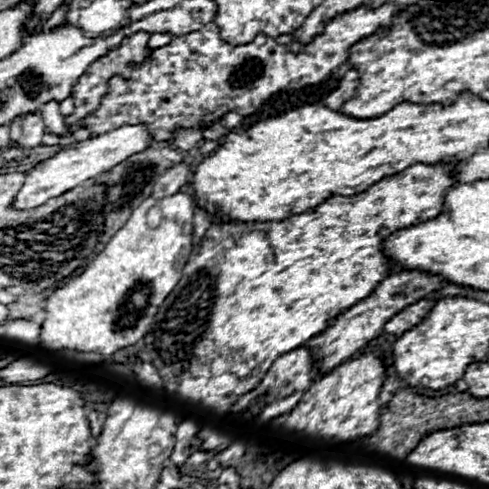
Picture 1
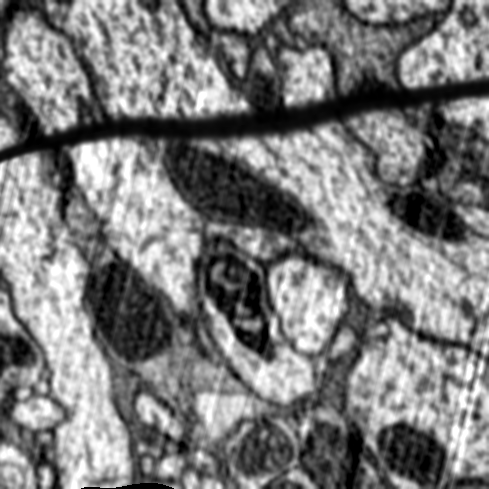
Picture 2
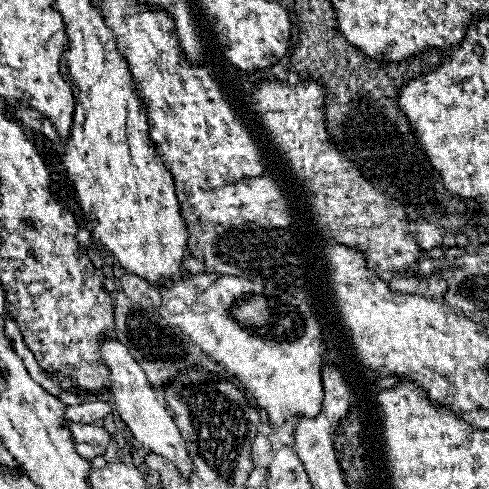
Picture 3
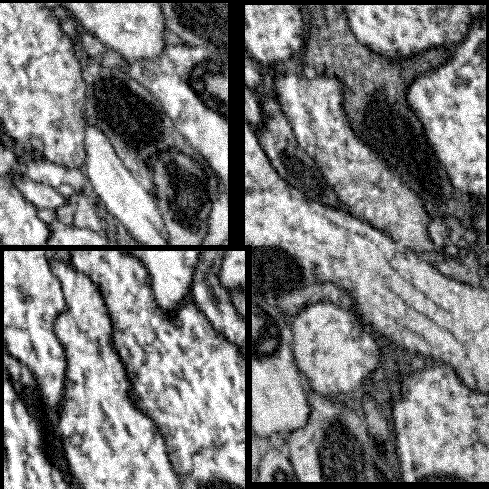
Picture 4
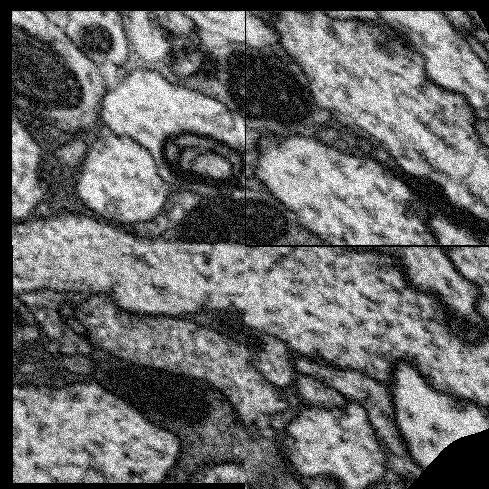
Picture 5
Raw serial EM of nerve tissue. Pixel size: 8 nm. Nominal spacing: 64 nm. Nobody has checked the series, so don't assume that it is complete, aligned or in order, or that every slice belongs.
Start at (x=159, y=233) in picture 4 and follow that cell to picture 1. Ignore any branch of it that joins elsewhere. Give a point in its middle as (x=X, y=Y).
(x=67, y=169)

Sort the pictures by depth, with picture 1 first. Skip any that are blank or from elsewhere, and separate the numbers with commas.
1, 3, 4, 5, 2

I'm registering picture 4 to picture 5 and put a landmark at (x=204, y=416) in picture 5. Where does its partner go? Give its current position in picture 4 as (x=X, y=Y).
(x=370, y=103)

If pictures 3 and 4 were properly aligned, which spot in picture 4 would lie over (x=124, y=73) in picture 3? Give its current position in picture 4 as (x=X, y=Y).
(x=108, y=331)

